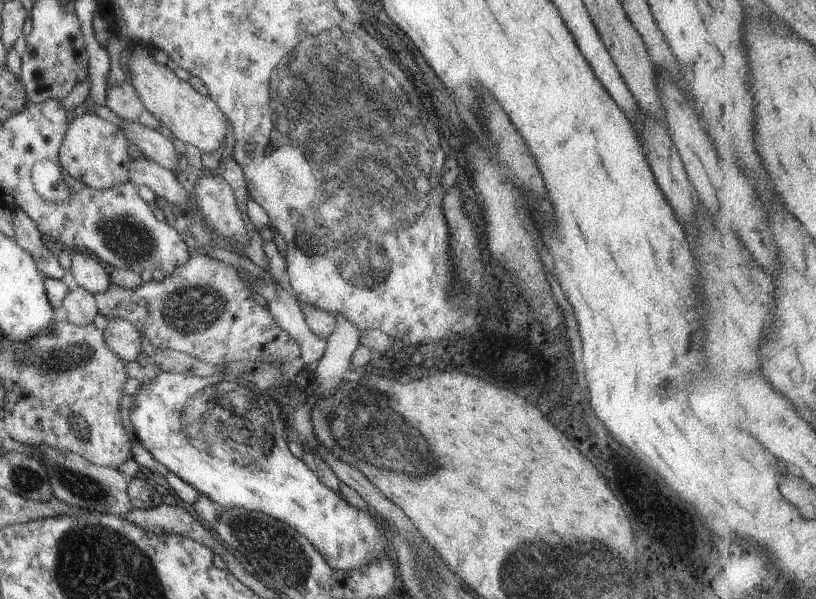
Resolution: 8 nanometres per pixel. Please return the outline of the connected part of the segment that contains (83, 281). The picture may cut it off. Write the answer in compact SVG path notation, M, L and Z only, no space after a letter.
M71 252L71 267L68 273L68 280L91 295L105 292L109 288L110 280L106 270L91 256L81 252Z

